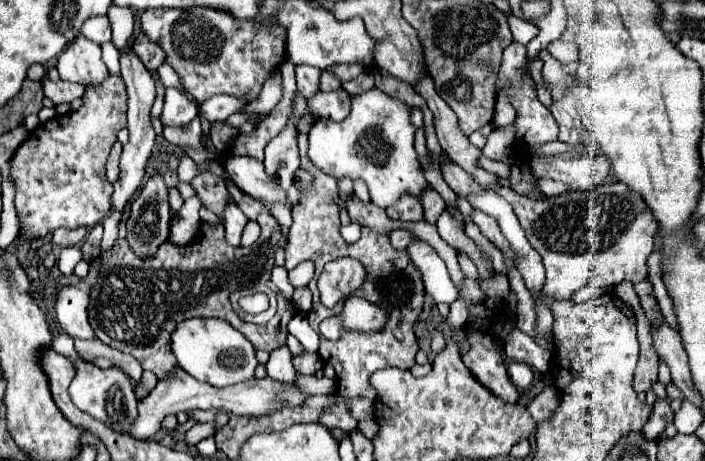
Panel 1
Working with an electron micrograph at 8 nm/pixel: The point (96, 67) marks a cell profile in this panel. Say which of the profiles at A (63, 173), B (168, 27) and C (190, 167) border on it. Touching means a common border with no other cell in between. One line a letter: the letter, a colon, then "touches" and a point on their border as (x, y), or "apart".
A: touches (98, 85)
B: apart
C: apart

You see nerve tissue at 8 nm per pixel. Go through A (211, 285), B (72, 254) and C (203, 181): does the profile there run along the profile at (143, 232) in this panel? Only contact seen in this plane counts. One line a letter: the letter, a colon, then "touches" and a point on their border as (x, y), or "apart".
A: touches (138, 255)
B: apart
C: apart

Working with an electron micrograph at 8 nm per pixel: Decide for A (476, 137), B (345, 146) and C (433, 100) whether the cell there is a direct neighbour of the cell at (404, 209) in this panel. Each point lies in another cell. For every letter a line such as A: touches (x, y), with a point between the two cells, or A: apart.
A: apart
B: touches (401, 196)
C: apart

